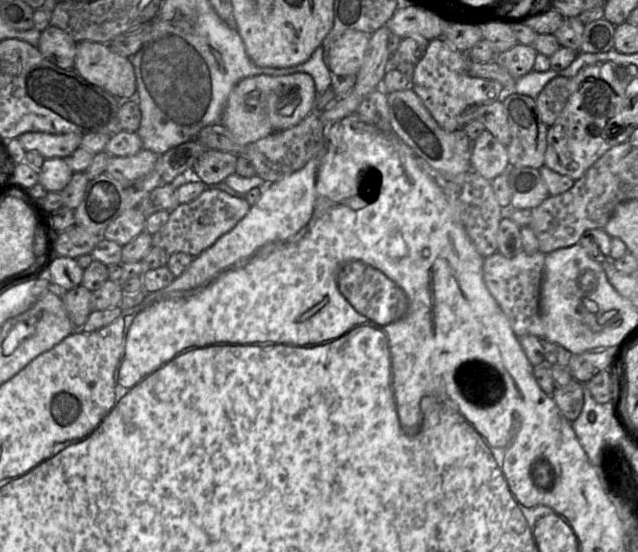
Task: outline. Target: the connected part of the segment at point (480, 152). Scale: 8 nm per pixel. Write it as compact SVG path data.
M486 129L474 141L469 162L471 170L489 181L508 171L510 166L507 148Z

